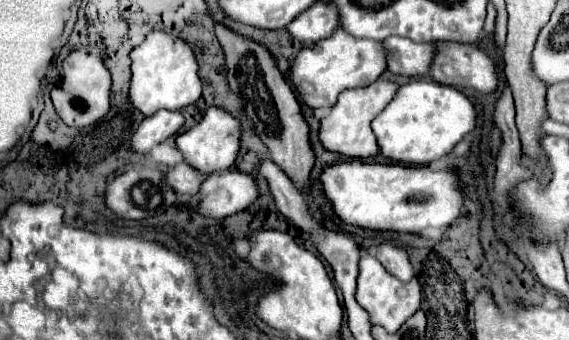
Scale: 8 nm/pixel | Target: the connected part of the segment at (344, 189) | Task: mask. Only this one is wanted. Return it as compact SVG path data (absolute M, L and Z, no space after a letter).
M334 163L324 167L320 175L322 193L332 205L332 211L346 225L354 225L370 231L398 231L398 233L420 233L422 229L444 229L462 215L464 193L458 179L442 169L430 171L426 167L404 167L404 165L370 165L370 163Z

